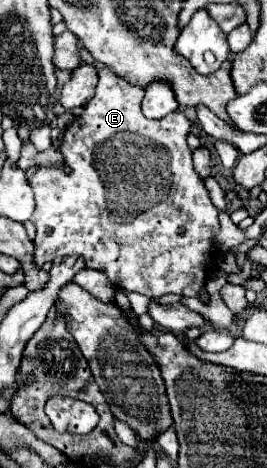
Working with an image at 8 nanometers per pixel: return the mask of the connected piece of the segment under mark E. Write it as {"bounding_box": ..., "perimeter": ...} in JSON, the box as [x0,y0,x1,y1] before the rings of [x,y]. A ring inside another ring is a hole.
{"bounding_box":[30,65,220,299],"perimeter":[[[100,65],[98,67],[98,85],[96,85],[96,95],[90,103],[86,103],[84,113],[74,121],[74,125],[70,125],[64,131],[64,139],[62,139],[62,155],[66,159],[66,167],[64,169],[54,169],[54,167],[40,167],[34,177],[30,179],[30,185],[34,189],[34,199],[36,199],[36,211],[32,215],[32,223],[36,227],[36,247],[34,247],[34,265],[42,267],[46,261],[54,261],[56,257],[66,257],[66,255],[82,255],[86,261],[88,269],[96,269],[96,271],[104,271],[108,275],[108,279],[124,289],[124,291],[136,291],[140,295],[146,295],[150,299],[158,299],[166,293],[176,293],[176,295],[190,295],[190,297],[200,297],[200,291],[206,285],[206,273],[210,269],[210,265],[216,261],[216,245],[214,245],[214,235],[220,231],[220,223],[218,223],[218,209],[212,205],[210,195],[202,183],[202,179],[196,175],[194,167],[192,167],[192,151],[186,145],[186,135],[190,133],[190,121],[182,115],[182,113],[172,113],[166,115],[158,121],[154,119],[146,119],[140,111],[140,103],[144,97],[144,89],[142,87],[134,87],[130,83],[126,83],[120,75],[116,75],[112,69]],[[130,179],[150,179],[144,181],[142,187],[134,187],[134,191],[138,191],[138,201],[142,191],[152,191],[150,199],[146,197],[146,203],[150,203],[152,207],[146,211],[140,211],[138,215],[134,215],[130,219]]]}

